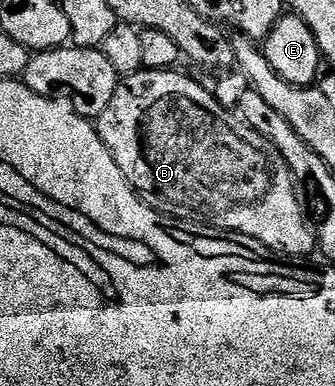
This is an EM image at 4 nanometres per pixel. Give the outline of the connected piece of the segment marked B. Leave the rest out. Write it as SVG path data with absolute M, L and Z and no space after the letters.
M143 68L141 73L134 73L130 77L119 80L116 95L112 95L112 103L104 107L102 116L97 118L96 128L100 139L108 147L112 159L120 167L120 171L128 179L131 186L138 190L142 199L151 209L157 210L163 215L173 217L175 220L193 222L193 217L202 223L209 223L215 229L229 229L233 233L243 233L249 237L260 239L269 249L274 249L288 257L295 259L306 259L310 252L316 249L316 233L308 220L307 210L304 208L303 198L300 196L297 184L288 163L280 155L280 151L268 139L264 139L259 133L237 117L236 114L227 111L220 102L215 99L213 92L202 85L197 85L190 77L185 77L179 71L170 69L147 69Z

